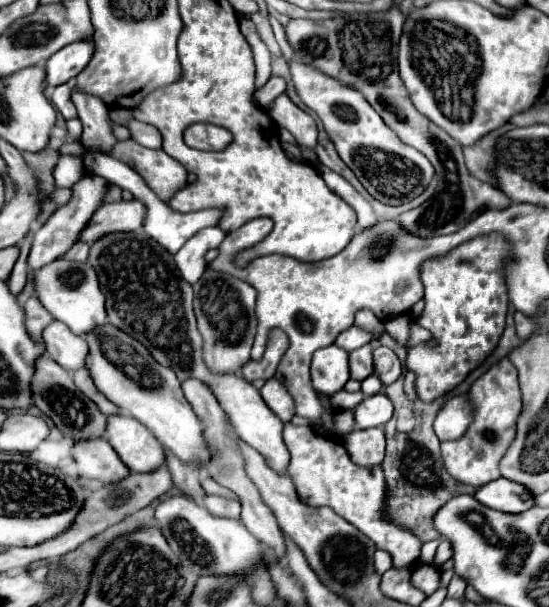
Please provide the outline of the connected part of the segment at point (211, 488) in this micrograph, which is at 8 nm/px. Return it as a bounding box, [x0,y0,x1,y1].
[202,477,238,500]

